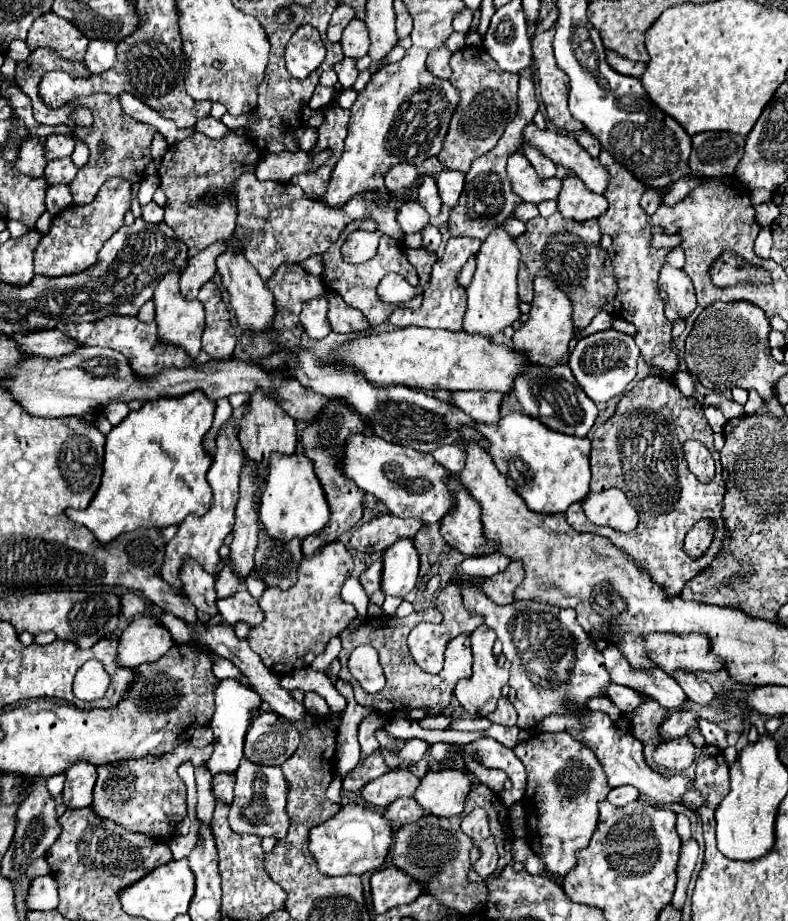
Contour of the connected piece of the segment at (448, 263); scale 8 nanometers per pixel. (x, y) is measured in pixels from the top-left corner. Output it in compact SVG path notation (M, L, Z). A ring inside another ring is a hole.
M450 237L444 249L442 259L438 259L432 267L432 275L430 275L430 283L428 289L424 291L424 299L422 299L422 307L420 309L396 309L390 315L390 323L394 327L408 327L408 325L416 325L416 327L430 327L430 329L446 329L446 331L460 331L462 329L462 317L466 311L466 289L458 283L458 273L462 269L462 265L466 263L466 259L470 255L474 255L478 251L478 247L482 245L480 239L468 239L468 237Z

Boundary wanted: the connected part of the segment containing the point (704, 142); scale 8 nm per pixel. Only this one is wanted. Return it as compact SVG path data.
M728 131L696 133L692 137L690 171L694 177L732 175L744 153L744 137Z

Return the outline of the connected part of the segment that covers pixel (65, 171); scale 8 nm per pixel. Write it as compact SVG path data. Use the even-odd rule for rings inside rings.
M56 159L56 161L50 161L44 169L44 179L48 185L56 185L56 183L64 183L68 185L74 175L76 175L78 167L72 163L72 159Z

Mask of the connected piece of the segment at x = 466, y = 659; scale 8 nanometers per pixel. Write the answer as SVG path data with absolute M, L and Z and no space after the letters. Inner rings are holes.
M424 609L420 613L412 613L412 615L402 617L402 619L400 617L390 617L390 619L384 621L382 617L370 617L356 631L346 629L346 631L340 633L340 639L342 639L342 651L340 651L342 669L340 669L338 677L348 681L354 687L354 697L356 697L358 705L372 709L380 717L386 715L386 719L408 719L408 721L420 721L428 715L440 715L450 707L456 683L460 679L468 679L468 675L472 673L470 637L460 635L460 637L456 637L448 643L446 663L444 663L444 669L438 675L430 675L426 671L420 671L418 665L414 663L414 659L408 653L406 637L416 623L430 621L430 615L440 615L440 613L436 609ZM356 645L372 645L380 655L380 665L382 665L384 675L386 675L386 687L376 695L370 695L362 687L358 687L358 681L348 671L348 655L352 653L352 649Z

